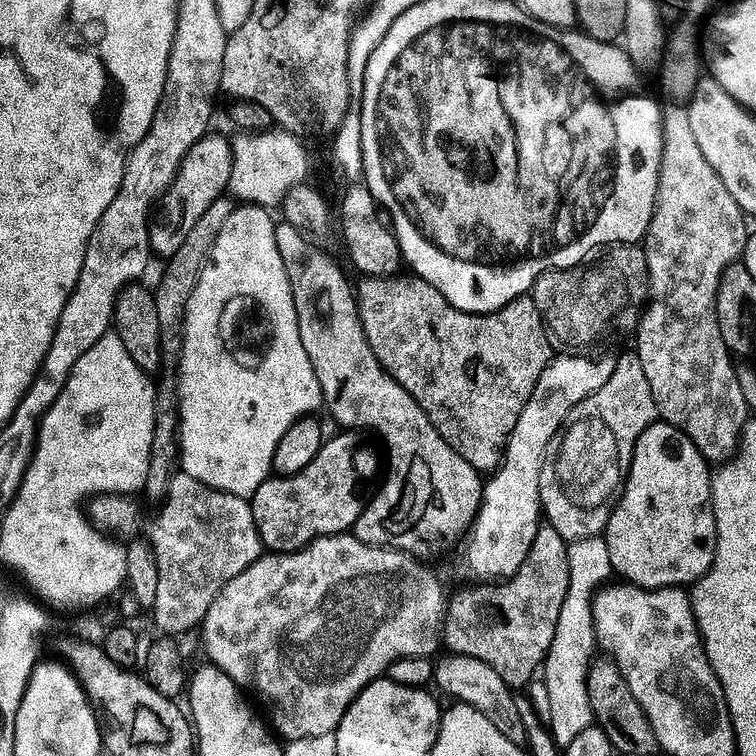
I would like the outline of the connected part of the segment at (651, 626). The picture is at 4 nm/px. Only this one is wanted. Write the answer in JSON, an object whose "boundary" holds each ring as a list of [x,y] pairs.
{"boundary":[[[618,582],[616,586],[610,588],[603,587],[593,599],[593,626],[596,632],[597,647],[599,651],[603,654],[615,667],[619,676],[623,679],[624,683],[629,686],[629,691],[643,712],[644,718],[650,726],[650,730],[656,738],[656,742],[659,746],[659,753],[665,754],[714,754],[718,750],[718,740],[713,734],[706,730],[704,732],[699,732],[702,728],[702,720],[704,715],[708,712],[708,702],[706,700],[705,694],[700,690],[698,686],[698,680],[696,678],[696,670],[692,666],[694,656],[697,652],[698,654],[698,638],[697,638],[697,627],[696,627],[696,617],[692,614],[692,602],[689,593],[685,589],[681,588],[658,588],[658,589],[646,589],[639,588],[636,585],[631,585],[627,582]]]}

